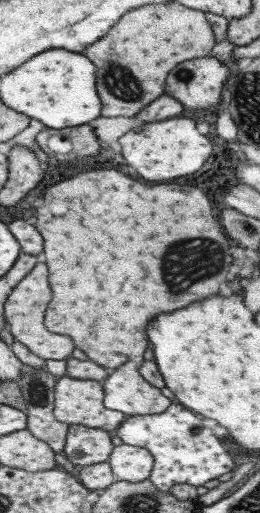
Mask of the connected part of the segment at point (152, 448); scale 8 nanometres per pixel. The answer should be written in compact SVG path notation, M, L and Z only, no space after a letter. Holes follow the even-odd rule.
M172 404L156 414L126 416L116 428L116 436L124 444L145 448L150 453L153 463L147 479L156 490L168 492L176 484L190 484L198 488L208 480L235 470L234 456L228 449L222 448L217 428L210 426L206 420L200 420L202 416L196 416L180 404ZM196 428L199 428L198 433L193 432Z

